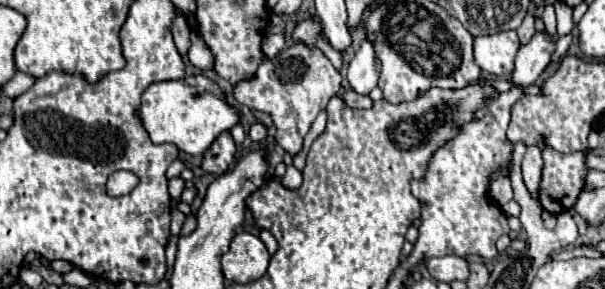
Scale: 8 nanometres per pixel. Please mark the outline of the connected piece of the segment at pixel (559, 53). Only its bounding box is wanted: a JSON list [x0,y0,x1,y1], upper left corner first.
[550,35,572,65]

